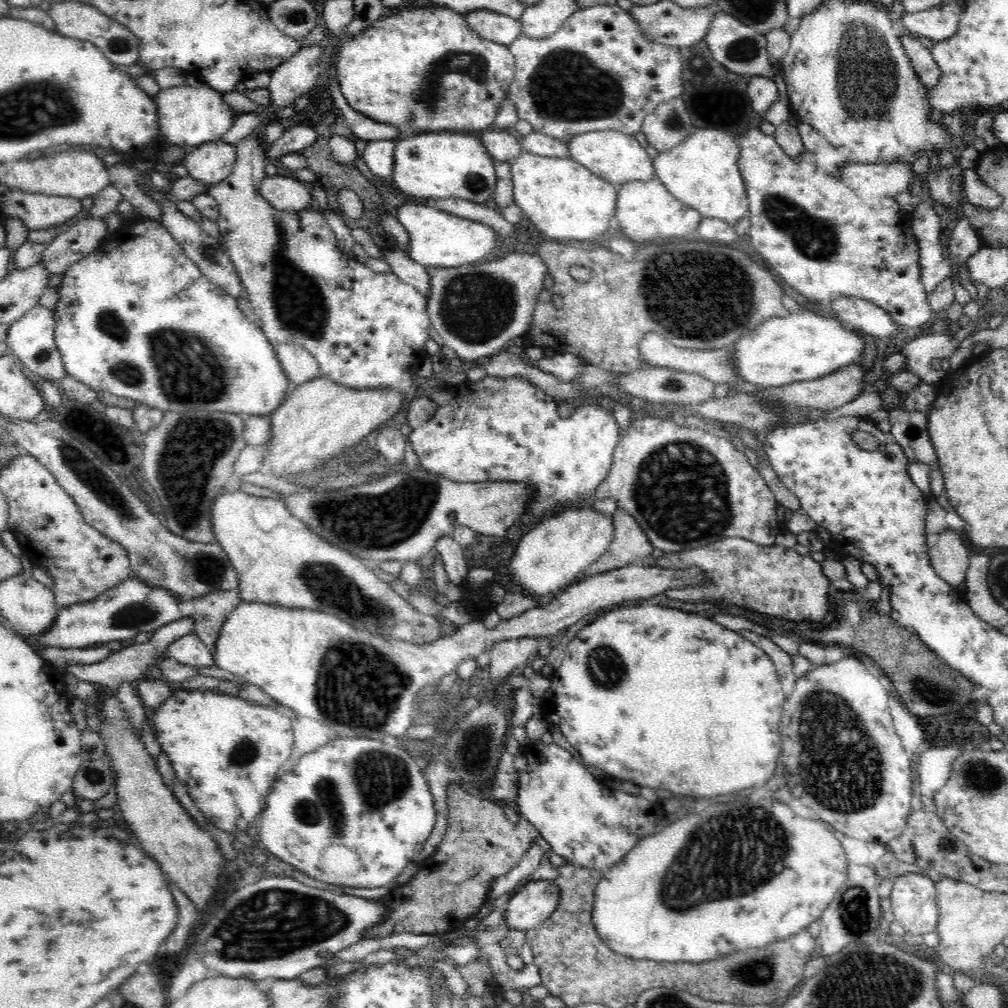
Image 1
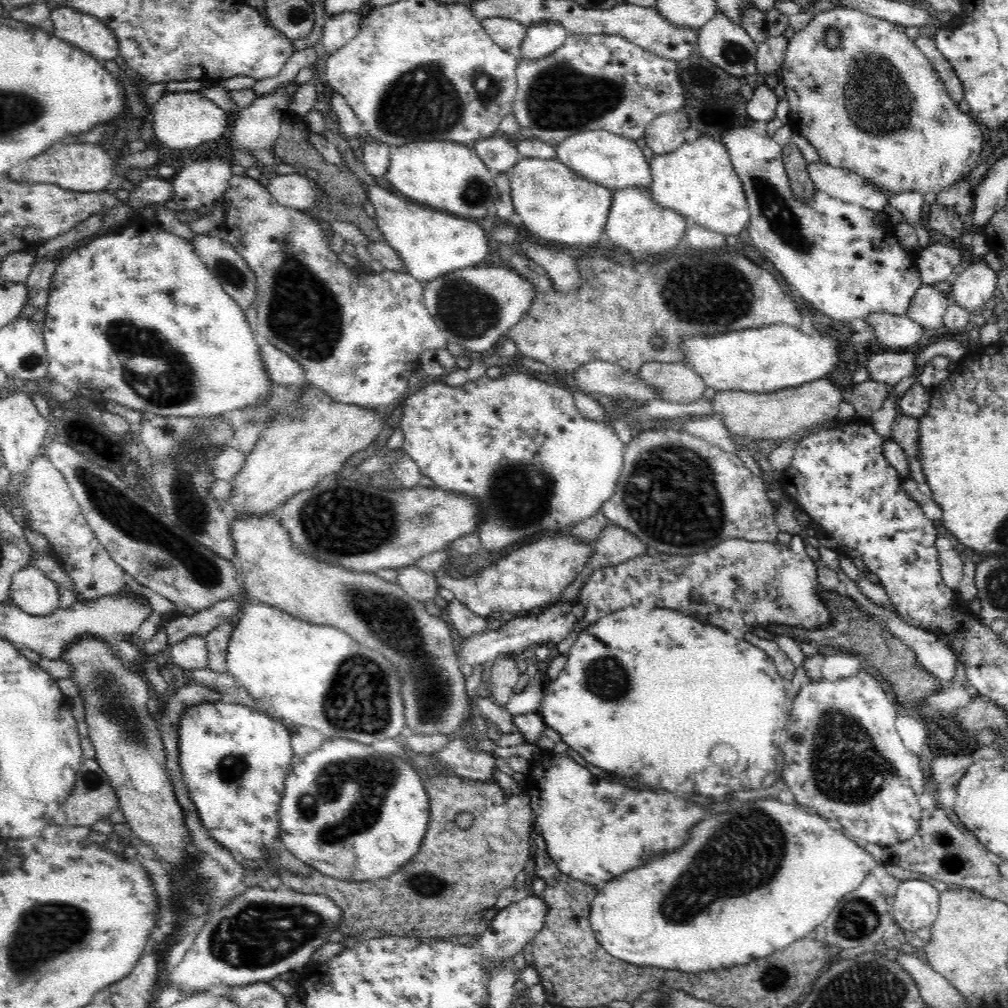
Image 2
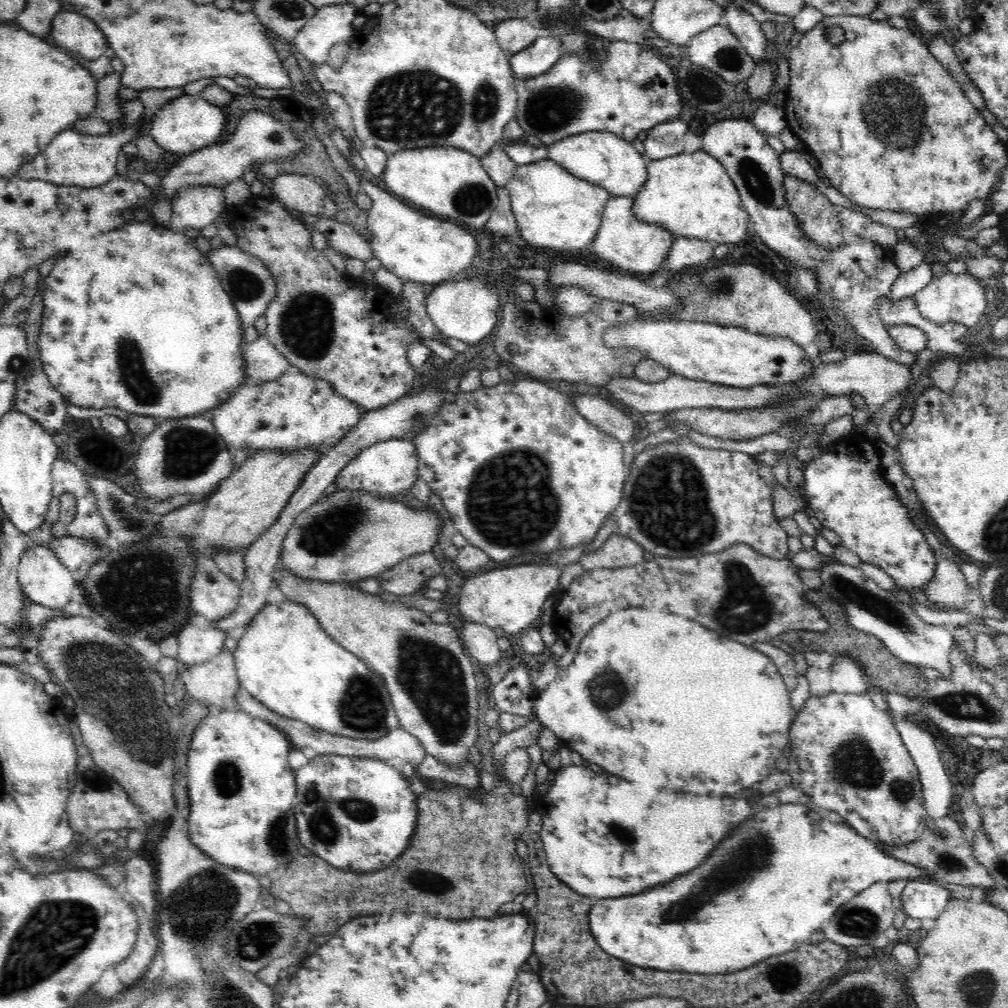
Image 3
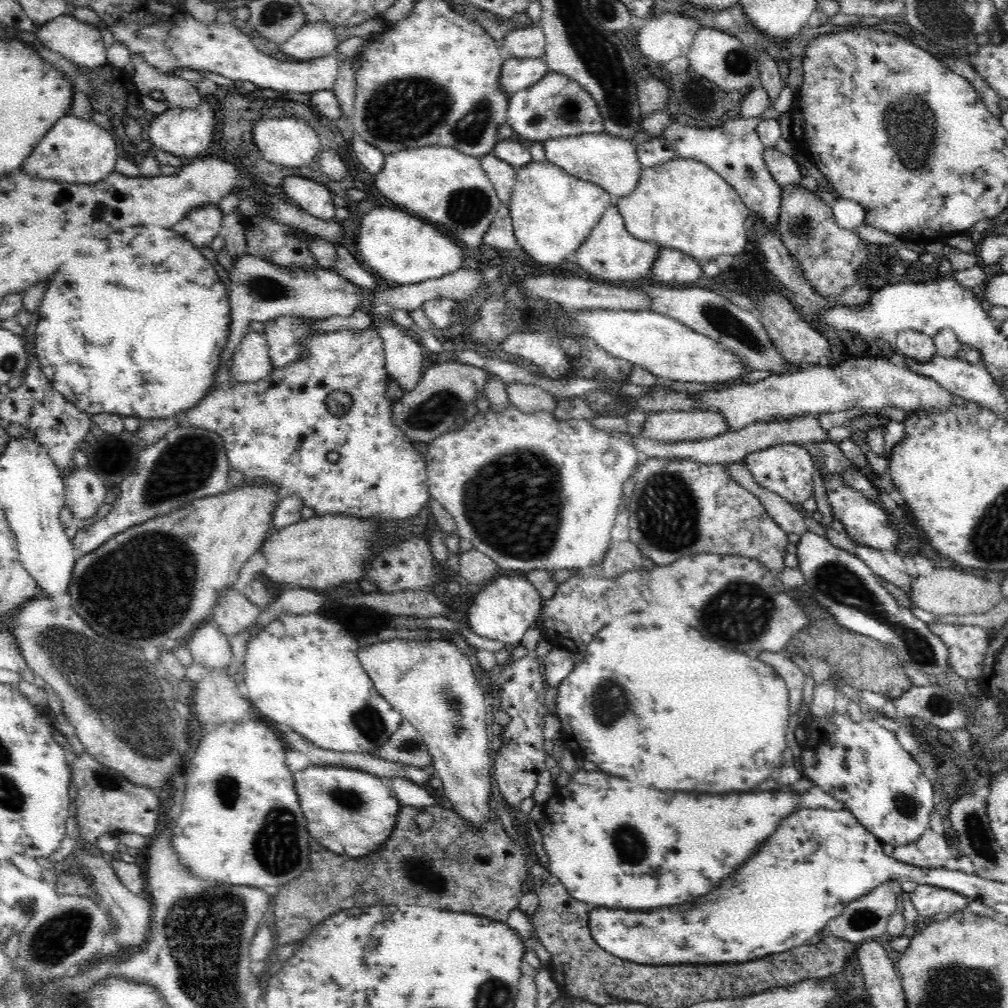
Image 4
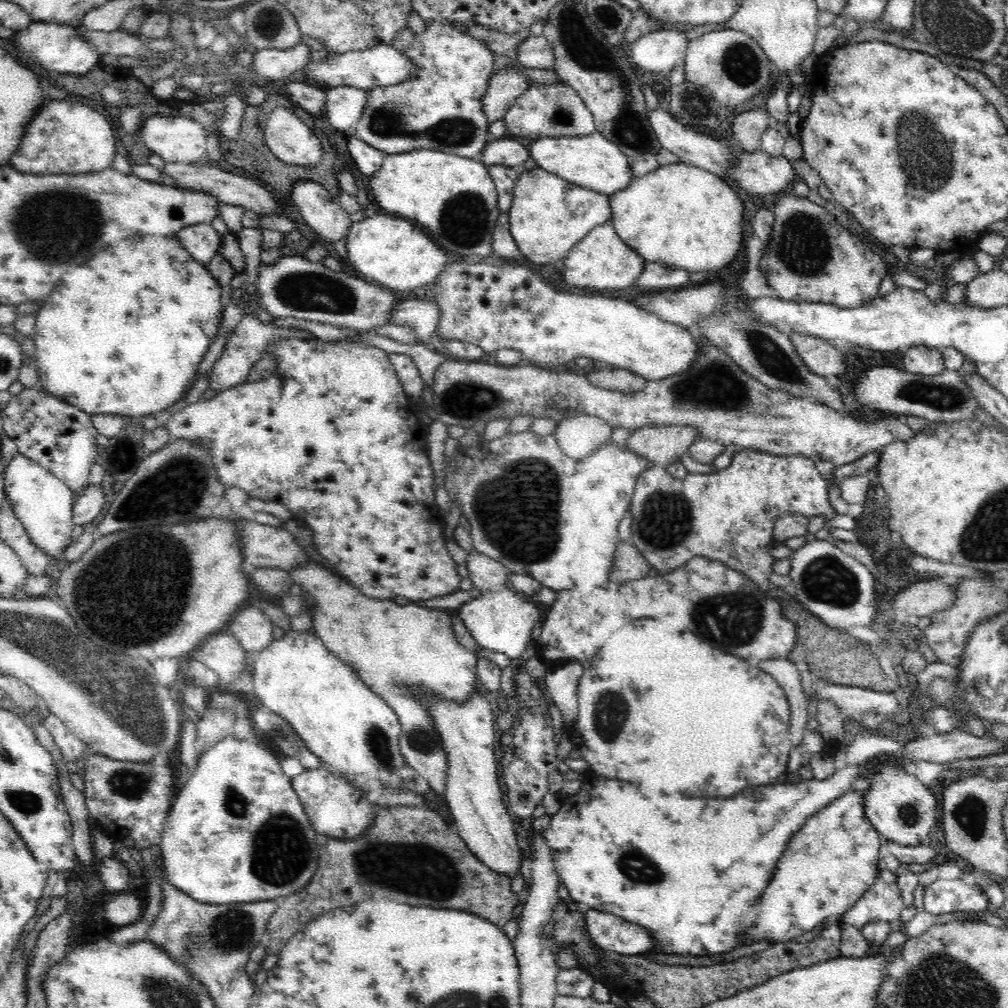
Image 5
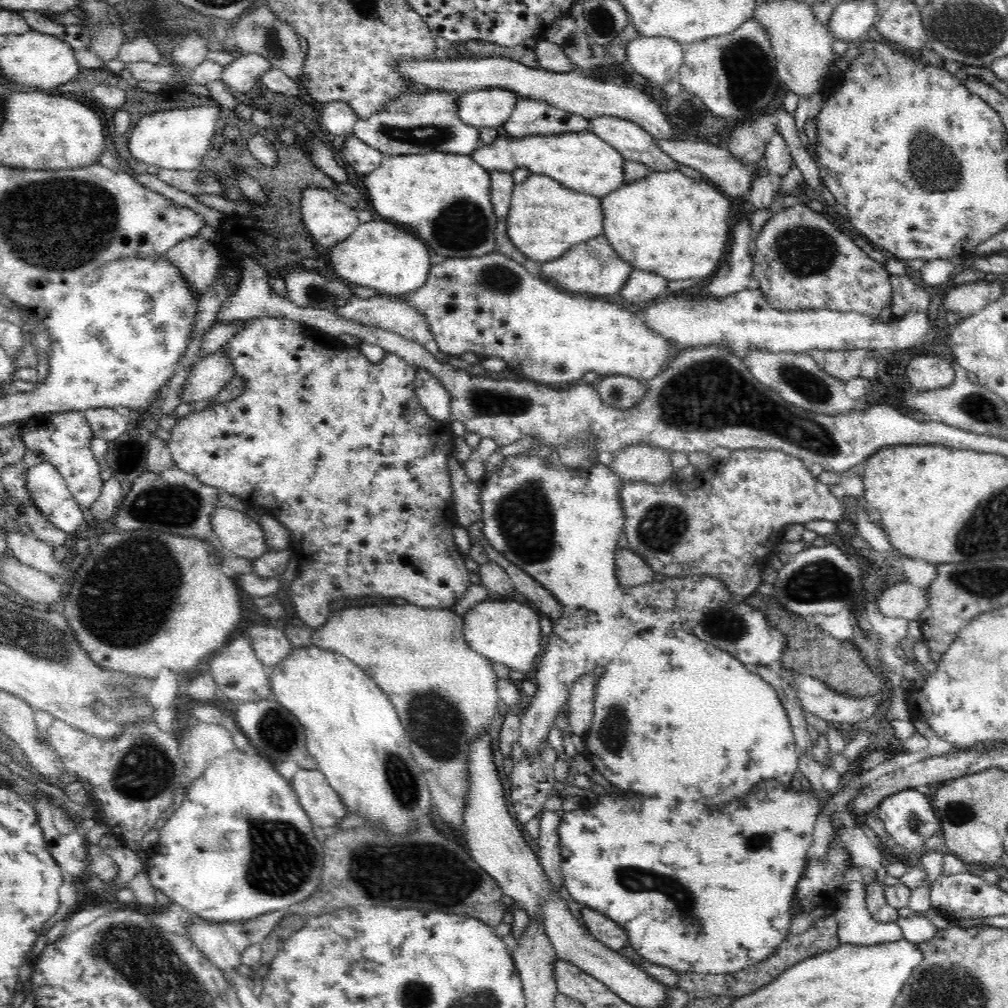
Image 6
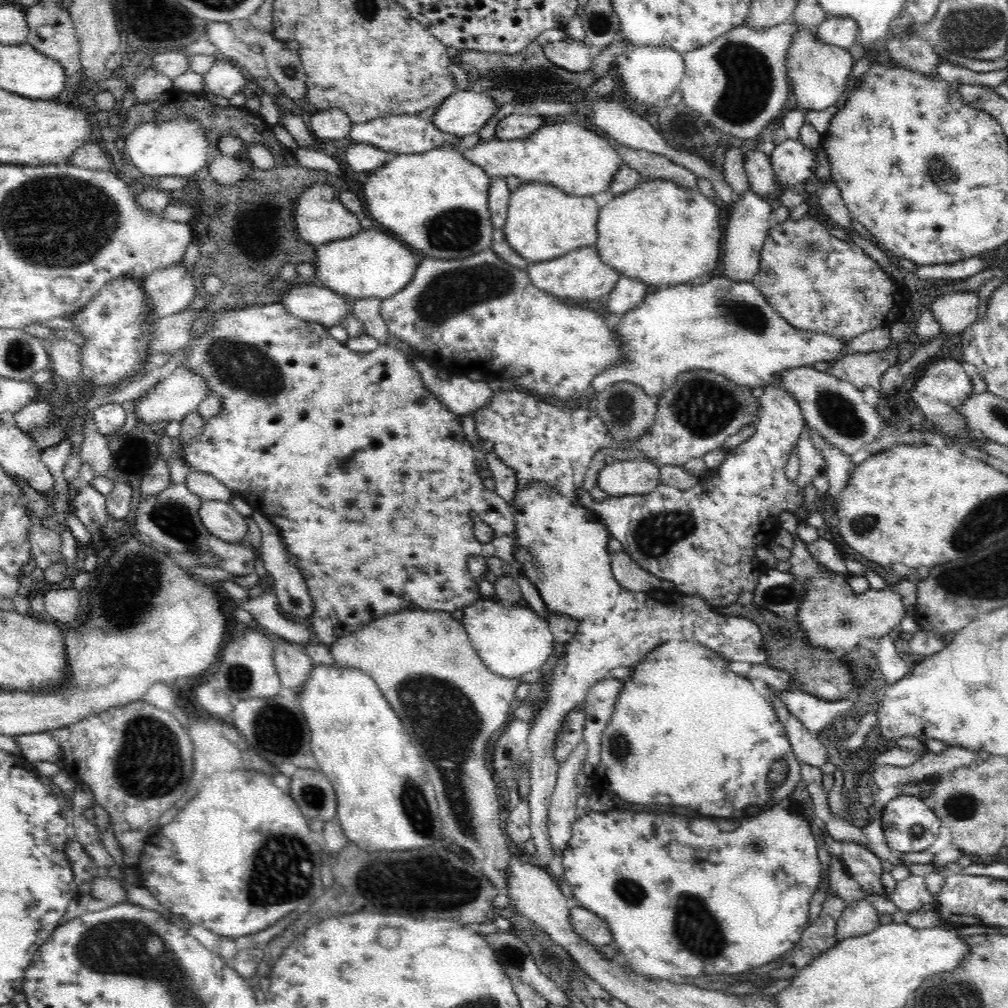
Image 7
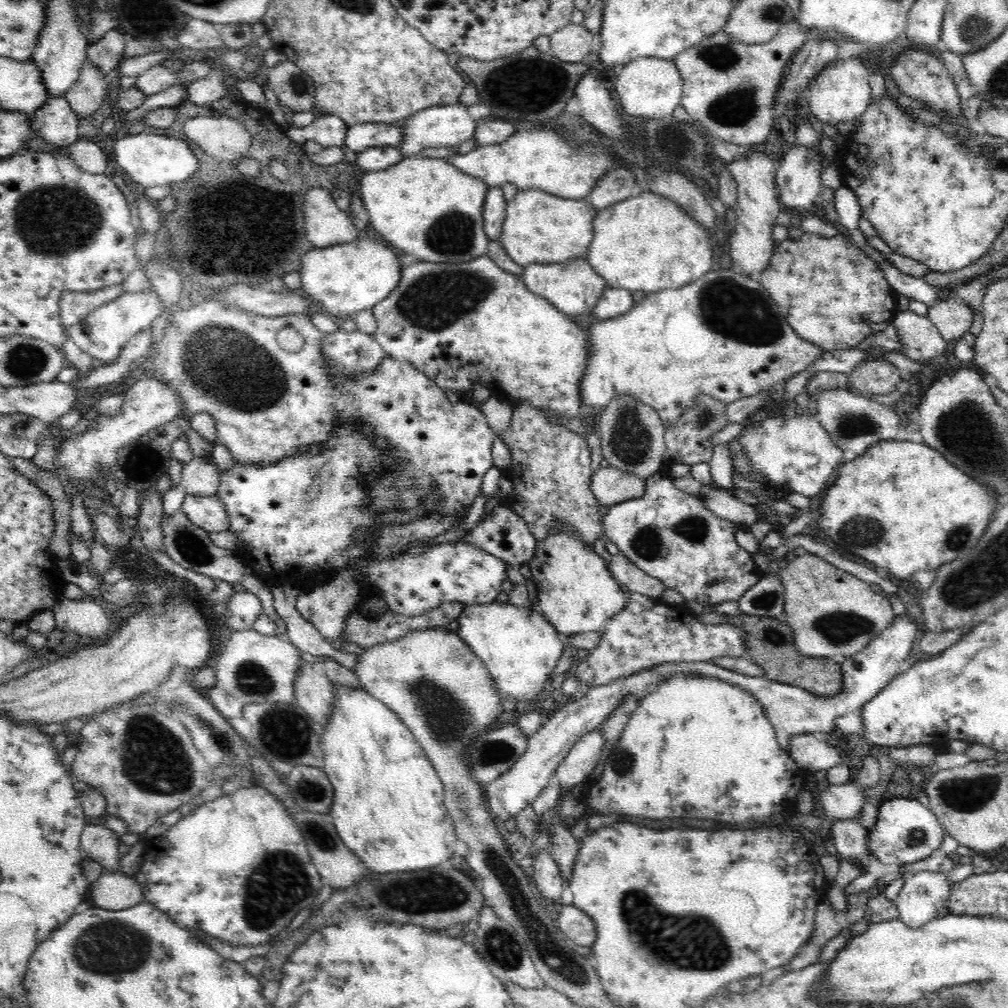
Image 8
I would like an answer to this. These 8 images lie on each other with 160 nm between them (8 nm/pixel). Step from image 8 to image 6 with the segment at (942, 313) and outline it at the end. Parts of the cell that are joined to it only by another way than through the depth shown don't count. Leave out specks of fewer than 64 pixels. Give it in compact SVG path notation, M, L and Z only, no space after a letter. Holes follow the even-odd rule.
M998 279L992 282L982 280L957 286L946 294L941 305L946 313L956 314L958 320L969 318L1004 295L1003 284L1004 282Z

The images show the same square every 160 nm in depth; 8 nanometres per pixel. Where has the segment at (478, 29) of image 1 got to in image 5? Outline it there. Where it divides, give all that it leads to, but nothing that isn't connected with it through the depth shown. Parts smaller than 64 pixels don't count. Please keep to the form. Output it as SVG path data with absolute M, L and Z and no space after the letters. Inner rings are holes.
M542 34L531 35L518 46L516 63L528 68L551 69L554 66L554 51L550 41Z

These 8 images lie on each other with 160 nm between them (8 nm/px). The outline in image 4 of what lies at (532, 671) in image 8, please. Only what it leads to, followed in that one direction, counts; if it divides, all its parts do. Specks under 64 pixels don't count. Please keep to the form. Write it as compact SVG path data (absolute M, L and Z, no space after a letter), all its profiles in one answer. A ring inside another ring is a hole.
M517 576L495 577L486 583L470 601L467 609L467 624L472 631L490 640L500 640L507 648L520 645L526 631L538 624L543 609L543 597L526 578Z

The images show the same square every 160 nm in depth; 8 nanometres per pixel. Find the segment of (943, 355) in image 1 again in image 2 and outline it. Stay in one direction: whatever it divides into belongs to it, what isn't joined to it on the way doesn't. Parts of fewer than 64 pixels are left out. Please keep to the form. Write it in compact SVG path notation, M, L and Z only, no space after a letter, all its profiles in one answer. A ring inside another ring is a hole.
M891 350L868 358L864 368L868 370L870 381L886 383L890 389L894 389L903 378L920 376L919 369L916 369L916 358L918 355L903 350Z

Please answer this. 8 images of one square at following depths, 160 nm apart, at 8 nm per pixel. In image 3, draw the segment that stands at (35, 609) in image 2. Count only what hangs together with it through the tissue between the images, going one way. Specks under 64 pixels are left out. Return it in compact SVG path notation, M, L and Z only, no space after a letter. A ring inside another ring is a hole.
M46 543L36 544L23 552L17 573L18 583L29 604L42 604L49 609L62 610L75 598L76 580L71 570L58 559L58 555Z

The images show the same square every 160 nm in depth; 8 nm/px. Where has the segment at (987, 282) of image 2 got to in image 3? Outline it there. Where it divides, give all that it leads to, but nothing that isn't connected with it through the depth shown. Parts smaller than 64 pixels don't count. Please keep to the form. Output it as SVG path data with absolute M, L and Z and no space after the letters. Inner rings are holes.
M945 271L938 278L931 281L913 295L918 312L922 317L934 324L947 324L949 321L960 323L968 328L983 322L987 299L984 293L984 285L970 273L952 274Z

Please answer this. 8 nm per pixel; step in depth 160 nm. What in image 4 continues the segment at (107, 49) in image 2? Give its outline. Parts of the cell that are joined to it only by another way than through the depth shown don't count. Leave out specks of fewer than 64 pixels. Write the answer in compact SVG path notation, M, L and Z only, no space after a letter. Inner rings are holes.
M70 14L58 16L58 18L38 26L36 36L46 48L61 54L78 67L96 68L107 63L107 48L102 33L95 26L80 22Z

